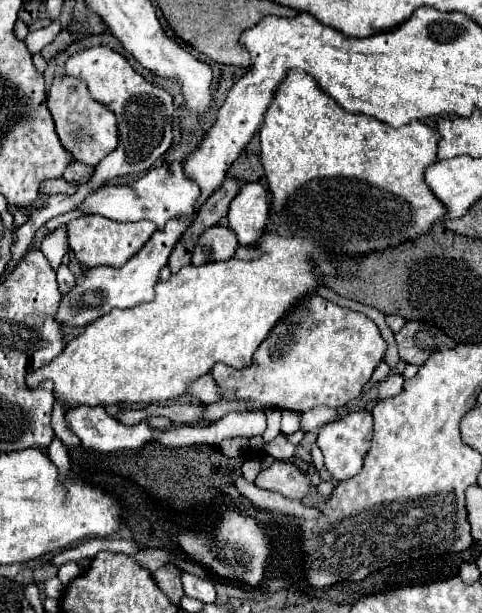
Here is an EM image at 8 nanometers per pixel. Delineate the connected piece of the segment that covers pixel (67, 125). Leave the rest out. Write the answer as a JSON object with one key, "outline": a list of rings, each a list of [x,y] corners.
{"outline":[[[55,78],[47,96],[47,106],[53,114],[55,128],[59,134],[61,144],[75,154],[77,162],[95,166],[101,158],[105,158],[115,146],[117,146],[117,120],[113,112],[109,112],[107,106],[101,106],[93,98],[89,98],[89,92],[85,92],[85,84],[77,82],[75,78]]]}

